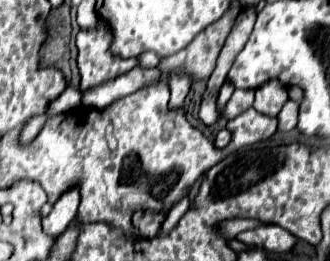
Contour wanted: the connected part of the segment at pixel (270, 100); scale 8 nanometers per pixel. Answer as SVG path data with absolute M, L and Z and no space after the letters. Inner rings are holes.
M269 80L255 90L253 107L261 114L275 118L287 100L287 88L277 80Z

